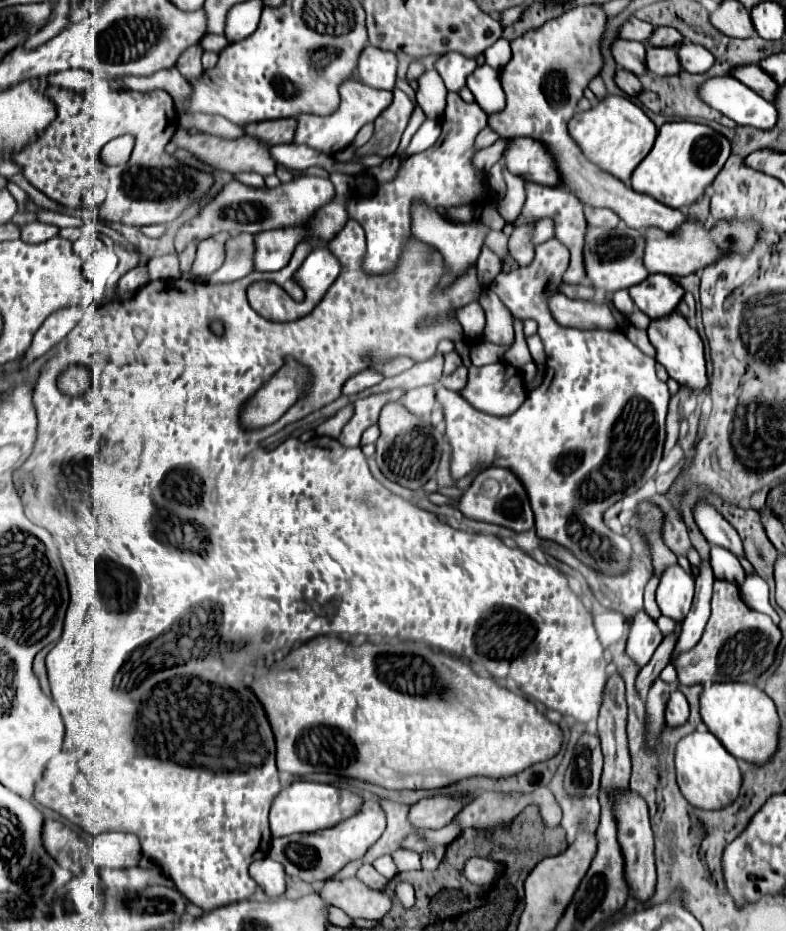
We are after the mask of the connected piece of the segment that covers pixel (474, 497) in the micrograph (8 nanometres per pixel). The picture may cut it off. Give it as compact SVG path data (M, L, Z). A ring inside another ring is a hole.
M489 467L485 471L481 471L475 477L473 485L457 501L457 507L469 519L503 525L513 531L529 531L535 525L533 509L529 503L529 495L523 489L523 483L519 481L519 477L511 469L505 469L505 467Z

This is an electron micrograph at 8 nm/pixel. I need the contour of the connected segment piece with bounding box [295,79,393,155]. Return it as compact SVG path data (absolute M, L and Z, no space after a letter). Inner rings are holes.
M347 79L341 83L341 105L335 113L327 115L327 117L319 117L319 115L309 115L309 113L301 113L297 115L297 131L295 131L295 143L303 143L309 145L311 149L317 149L321 153L327 155L335 155L337 151L349 147L355 139L355 135L359 133L359 129L365 123L371 123L377 119L377 115L387 109L387 105L391 105L393 101L393 93L391 91L379 91L379 89L371 89L361 81L353 81Z

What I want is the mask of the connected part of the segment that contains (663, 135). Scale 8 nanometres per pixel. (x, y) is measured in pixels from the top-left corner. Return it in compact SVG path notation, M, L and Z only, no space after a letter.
M691 121L665 123L659 129L651 153L633 171L631 187L639 193L647 193L649 197L655 197L659 203L673 209L691 205L697 201L697 197L703 195L705 187L723 169L725 161L729 159L729 153L731 153L729 141L707 125L691 123Z

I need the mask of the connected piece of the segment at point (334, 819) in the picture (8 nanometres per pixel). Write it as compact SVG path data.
M295 781L285 787L271 805L269 823L273 837L285 837L291 833L315 833L321 829L335 827L343 819L351 817L359 809L363 799L347 789L337 789L325 783L311 783L311 781Z

